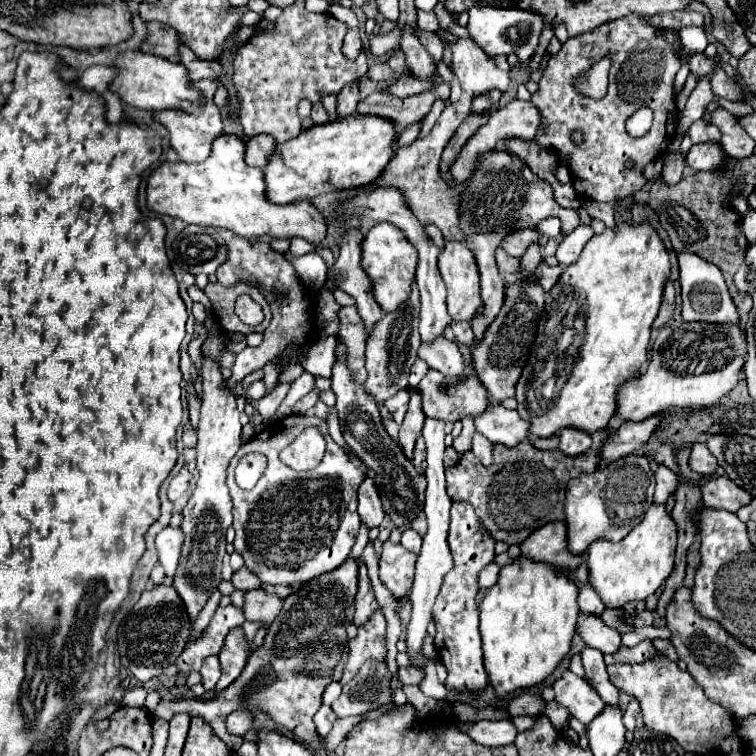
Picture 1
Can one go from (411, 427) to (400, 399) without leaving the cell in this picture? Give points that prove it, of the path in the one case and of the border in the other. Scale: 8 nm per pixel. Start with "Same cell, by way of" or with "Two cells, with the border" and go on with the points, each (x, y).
Two cells, with the border (399, 425), (403, 423), (403, 420), (405, 419), (408, 410), (408, 405), (410, 402), (410, 391)

